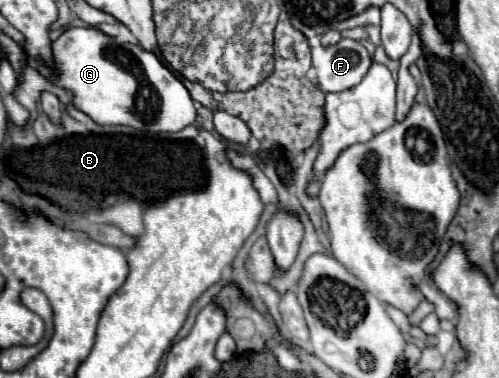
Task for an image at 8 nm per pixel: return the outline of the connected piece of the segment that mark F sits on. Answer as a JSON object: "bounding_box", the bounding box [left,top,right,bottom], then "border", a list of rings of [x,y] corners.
{"bounding_box":[311,38,371,92],"border":[[[343,38],[329,48],[317,46],[311,56],[315,78],[323,92],[341,92],[359,84],[371,66],[367,48],[349,38]]]}

